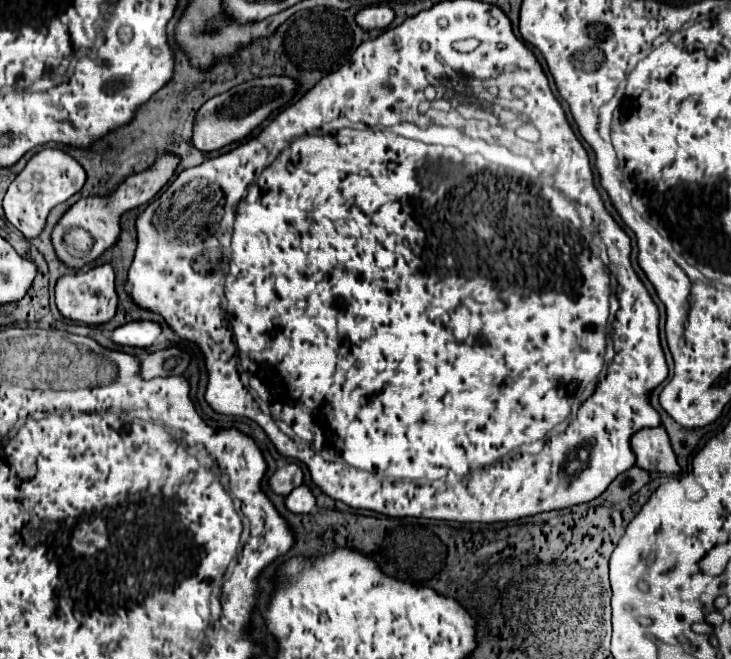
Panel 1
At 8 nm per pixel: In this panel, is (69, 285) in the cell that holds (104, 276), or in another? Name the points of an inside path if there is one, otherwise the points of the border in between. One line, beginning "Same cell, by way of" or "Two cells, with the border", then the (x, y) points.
Same cell, by way of (90, 282), (77, 283)

